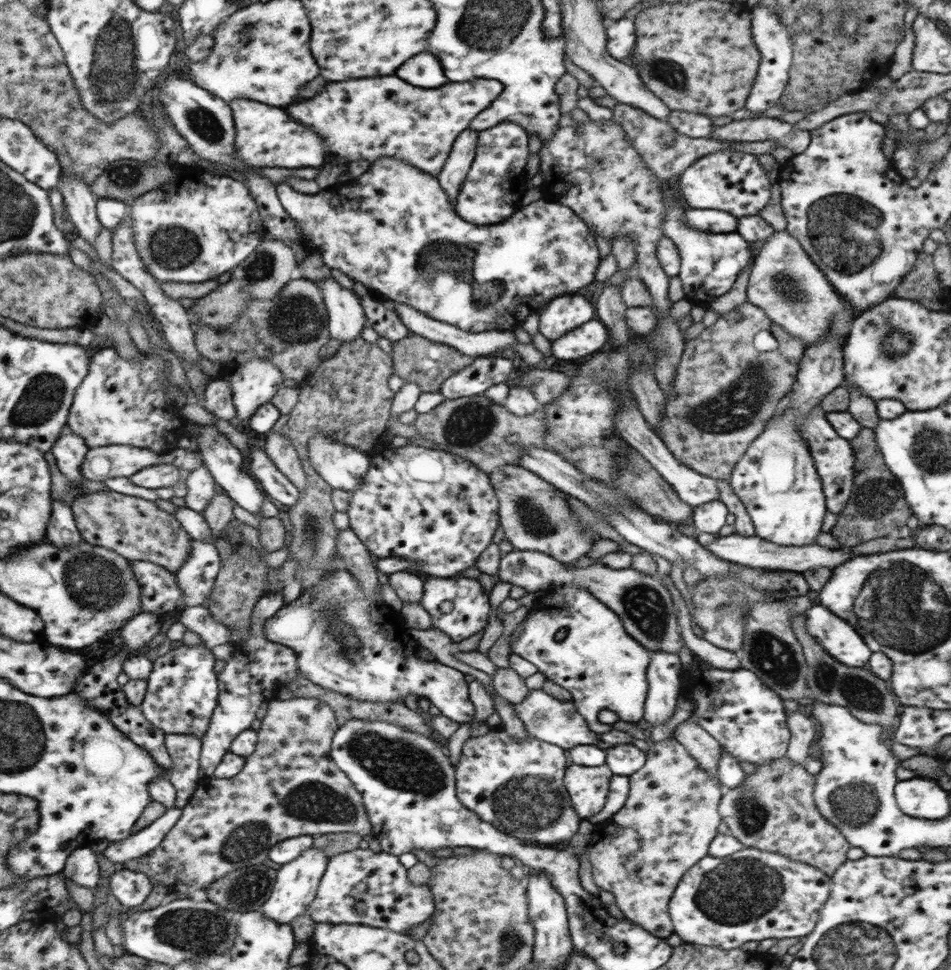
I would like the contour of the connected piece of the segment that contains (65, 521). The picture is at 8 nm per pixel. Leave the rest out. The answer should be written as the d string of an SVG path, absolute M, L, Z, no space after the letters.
M55 500L46 536L60 549L67 549L82 542L70 504Z

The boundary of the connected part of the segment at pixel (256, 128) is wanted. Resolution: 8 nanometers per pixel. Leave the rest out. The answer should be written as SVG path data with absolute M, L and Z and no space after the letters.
M236 99L231 106L236 136L237 157L251 168L318 168L332 158L323 136L294 120L284 108L248 99Z

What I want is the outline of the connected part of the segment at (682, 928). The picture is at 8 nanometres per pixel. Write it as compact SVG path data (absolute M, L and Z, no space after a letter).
M744 847L724 858L705 856L690 867L676 886L669 902L674 934L684 943L724 950L740 949L745 942L766 939L805 938L814 930L823 904L831 891L831 876L777 852Z

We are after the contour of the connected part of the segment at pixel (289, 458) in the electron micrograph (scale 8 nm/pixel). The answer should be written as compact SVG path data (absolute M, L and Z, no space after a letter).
M270 431L267 433L265 447L265 454L270 461L296 485L299 492L302 492L306 488L307 474L290 439L282 432Z

